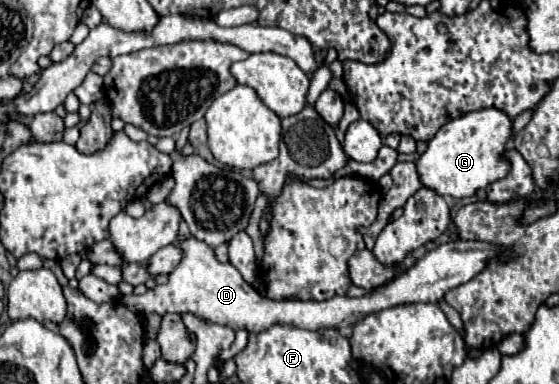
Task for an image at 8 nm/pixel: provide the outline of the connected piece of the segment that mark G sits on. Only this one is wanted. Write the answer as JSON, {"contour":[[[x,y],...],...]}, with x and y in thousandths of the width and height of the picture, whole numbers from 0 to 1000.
{"contour":[[[852,286],[837,292],[816,313],[805,313],[791,328],[780,354],[766,370],[766,385],[744,417],[744,448],[751,458],[751,479],[809,516],[841,516],[852,495],[869,490],[877,474],[902,464],[912,443],[909,422],[898,417],[898,396],[916,344],[912,307],[887,286]]]}

